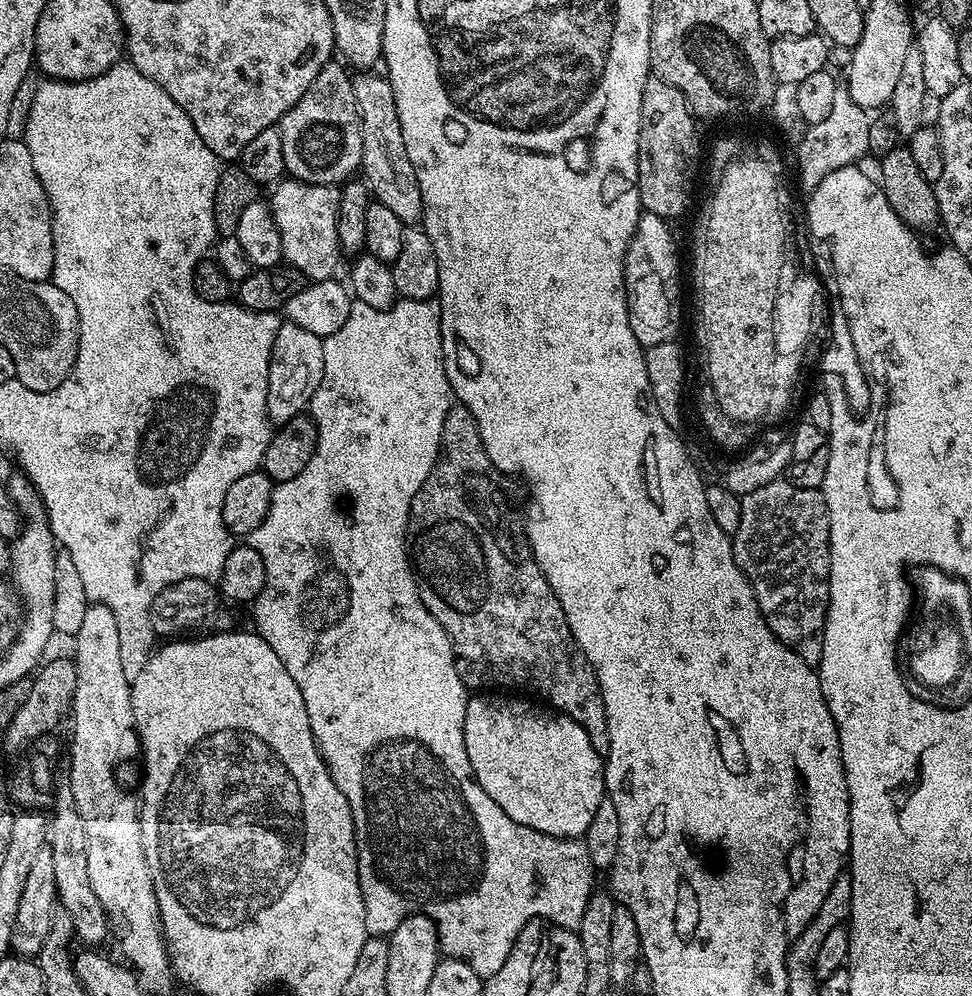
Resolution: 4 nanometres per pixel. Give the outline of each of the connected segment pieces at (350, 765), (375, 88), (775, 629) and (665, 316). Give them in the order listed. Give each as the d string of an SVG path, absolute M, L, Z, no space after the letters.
M400 298L390 308L375 308L366 306L366 302L356 300L350 306L350 318L346 318L346 322L339 330L334 330L334 334L323 337L323 342L322 382L318 382L318 390L314 390L314 398L310 405L310 415L318 430L316 449L310 462L306 462L302 469L302 474L290 478L290 482L282 482L273 487L272 501L266 518L262 518L262 526L258 526L258 530L254 530L246 538L246 543L258 550L258 554L262 554L262 562L266 566L266 582L262 586L262 594L258 594L250 608L253 618L256 619L254 631L262 639L265 636L284 636L284 632L288 632L288 636L324 636L324 640L332 640L332 644L336 644L336 640L348 640L352 648L360 644L360 648L364 648L364 656L368 656L372 648L384 648L384 640L388 640L388 652L396 652L396 648L400 648L400 656L388 656L388 668L376 668L376 672L368 668L364 676L360 676L360 672L356 672L356 676L352 676L352 672L348 672L348 676L340 676L340 672L324 672L324 668L320 668L316 660L296 660L300 668L292 664L290 678L292 683L298 686L300 700L306 702L306 714L310 714L310 730L320 748L320 756L323 757L338 790L346 794L346 802L354 818L360 889L369 917L376 918L381 912L384 916L397 915L396 917L403 918L413 915L417 910L423 915L433 917L436 932L440 936L441 953L454 960L465 960L479 976L488 978L498 973L506 962L506 956L510 953L514 941L514 929L533 923L534 918L539 918L543 912L560 912L560 896L568 896L568 868L576 866L576 904L586 904L588 899L584 896L584 868L593 868L590 854L583 839L547 836L541 832L531 832L526 826L514 822L514 818L510 818L510 814L506 814L502 806L498 806L498 802L494 802L494 798L490 798L490 794L482 790L482 786L472 775L470 758L466 756L464 719L470 692L464 687L456 669L456 655L450 638L432 616L424 616L416 632L408 628L412 620L404 616L408 608L416 608L416 604L423 602L422 598L416 600L418 596L412 596L412 588L408 588L408 584L416 583L416 573L412 571L411 559L404 564L404 572L396 572L396 556L410 556L408 544L400 548L400 536L409 539L408 515L412 509L412 499L414 494L418 494L422 482L426 482L433 466L440 459L440 443L446 414L454 403L452 387L444 369L439 303L435 299Z
M360 70L352 76L354 102L362 130L362 179L368 185L375 203L389 208L404 225L416 226L424 219L422 190L418 186L414 166L406 154L392 84L383 75L375 76L374 73L372 70Z
M786 478L758 486L750 494L740 497L742 522L738 530L731 533L734 562L750 582L770 630L798 658L807 664L819 665L822 658L824 630L828 623L828 575L830 574L830 518L824 501L823 491L819 488L803 488L791 484Z
M644 212L634 230L624 255L624 289L628 295L628 321L634 338L645 349L667 340L676 340L680 328L680 256L676 253L676 240L672 237L669 221L658 214Z

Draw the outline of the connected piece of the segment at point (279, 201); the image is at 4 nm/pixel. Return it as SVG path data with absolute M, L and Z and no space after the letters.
M284 178L271 189L270 207L278 234L282 234L282 254L291 267L296 268L309 281L331 280L337 275L336 267L342 261L340 243L338 242L338 206L340 205L340 188L330 184L307 184L301 180Z

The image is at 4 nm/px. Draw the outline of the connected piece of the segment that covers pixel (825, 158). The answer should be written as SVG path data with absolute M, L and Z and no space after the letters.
M837 83L828 116L821 123L809 125L802 142L794 148L800 182L805 187L805 191L811 192L822 182L823 178L826 178L827 174L859 163L859 159L870 152L870 121L871 117L867 109L861 107L850 97L847 83Z

